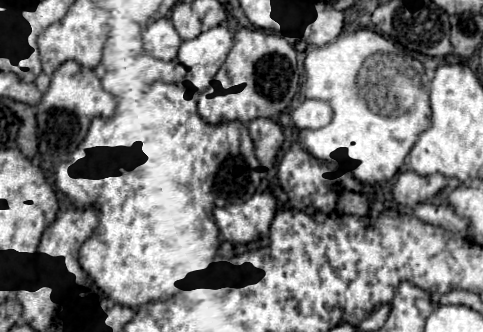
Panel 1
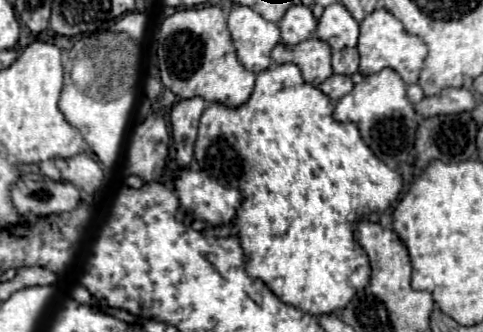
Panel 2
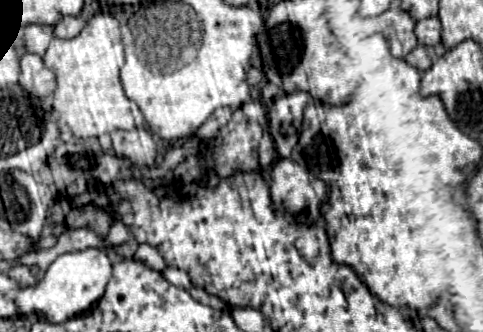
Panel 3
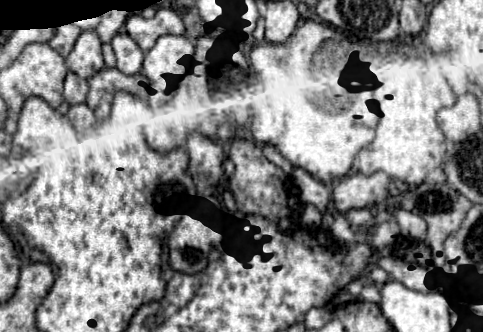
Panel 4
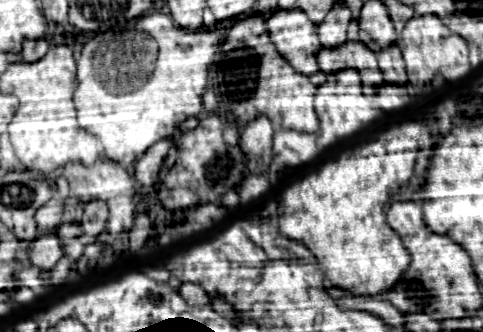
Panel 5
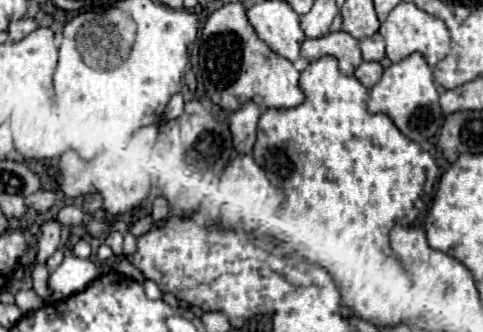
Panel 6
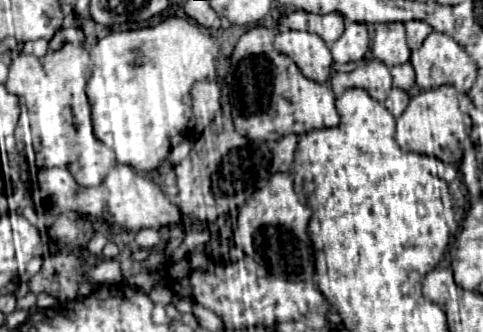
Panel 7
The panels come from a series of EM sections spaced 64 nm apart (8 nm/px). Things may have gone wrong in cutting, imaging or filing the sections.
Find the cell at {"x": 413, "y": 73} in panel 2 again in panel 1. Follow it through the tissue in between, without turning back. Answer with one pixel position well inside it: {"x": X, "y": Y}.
{"x": 78, "y": 36}

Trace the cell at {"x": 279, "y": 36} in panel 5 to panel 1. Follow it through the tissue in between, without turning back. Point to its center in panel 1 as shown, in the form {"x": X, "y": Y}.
{"x": 203, "y": 57}

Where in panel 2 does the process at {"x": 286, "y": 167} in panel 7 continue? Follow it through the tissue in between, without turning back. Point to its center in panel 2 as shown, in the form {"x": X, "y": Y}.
{"x": 184, "y": 115}

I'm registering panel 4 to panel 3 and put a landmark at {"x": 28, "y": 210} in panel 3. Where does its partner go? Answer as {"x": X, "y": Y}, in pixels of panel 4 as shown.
{"x": 466, "y": 251}

